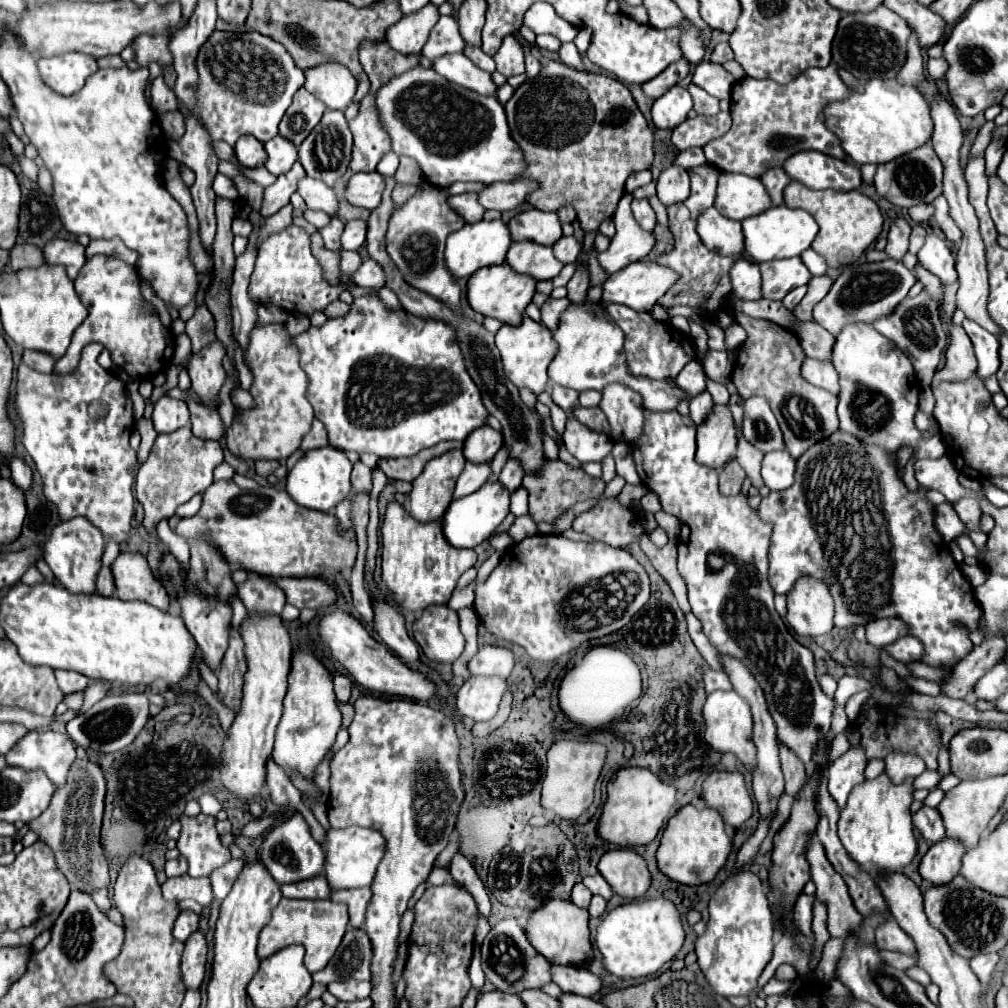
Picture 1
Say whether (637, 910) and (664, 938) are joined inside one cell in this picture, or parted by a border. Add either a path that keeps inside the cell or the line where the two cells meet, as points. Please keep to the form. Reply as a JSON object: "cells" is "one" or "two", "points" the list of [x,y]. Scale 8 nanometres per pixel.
{"cells":"one","points":[[649,925]]}

